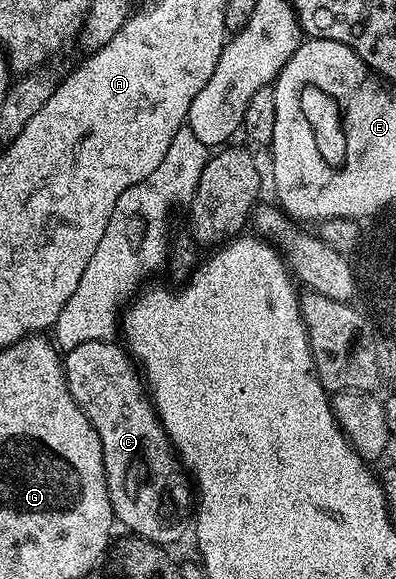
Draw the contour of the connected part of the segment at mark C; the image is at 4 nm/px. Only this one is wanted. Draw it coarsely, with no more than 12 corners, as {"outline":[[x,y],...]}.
{"outline":[[116,340],[64,354],[114,518],[173,547],[195,489]]}

